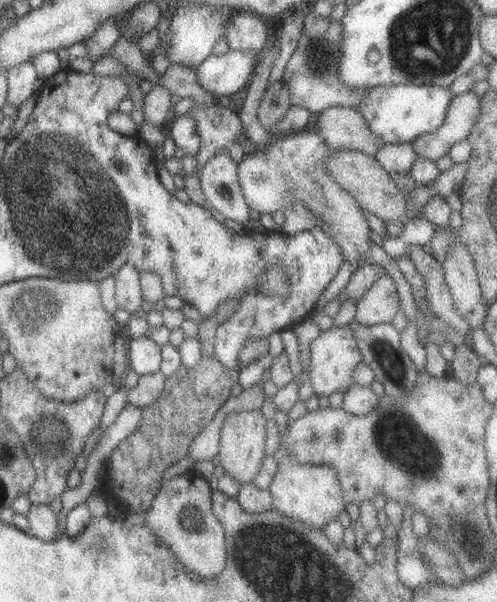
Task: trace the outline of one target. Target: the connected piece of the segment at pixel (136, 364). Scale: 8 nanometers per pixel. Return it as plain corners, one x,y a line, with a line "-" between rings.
147,336
127,340
126,361
128,371
136,375
148,375
159,371
161,351
159,345

